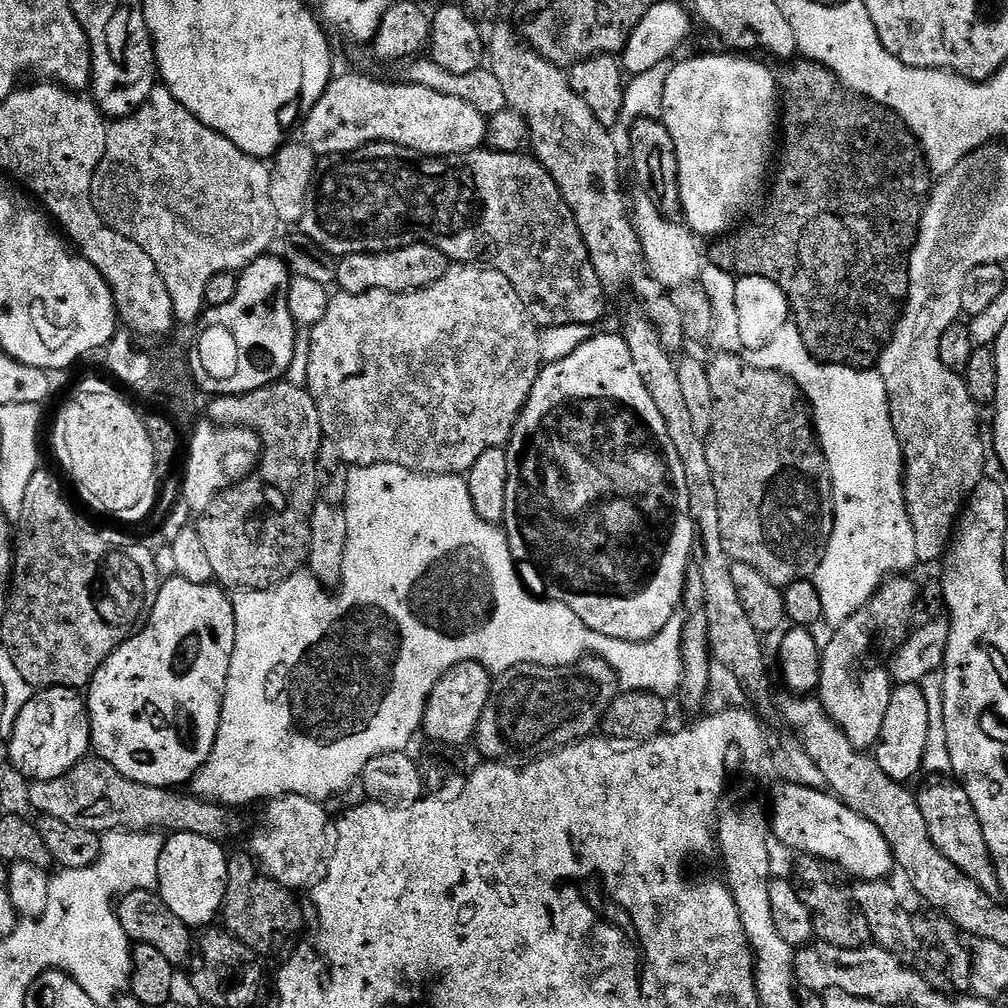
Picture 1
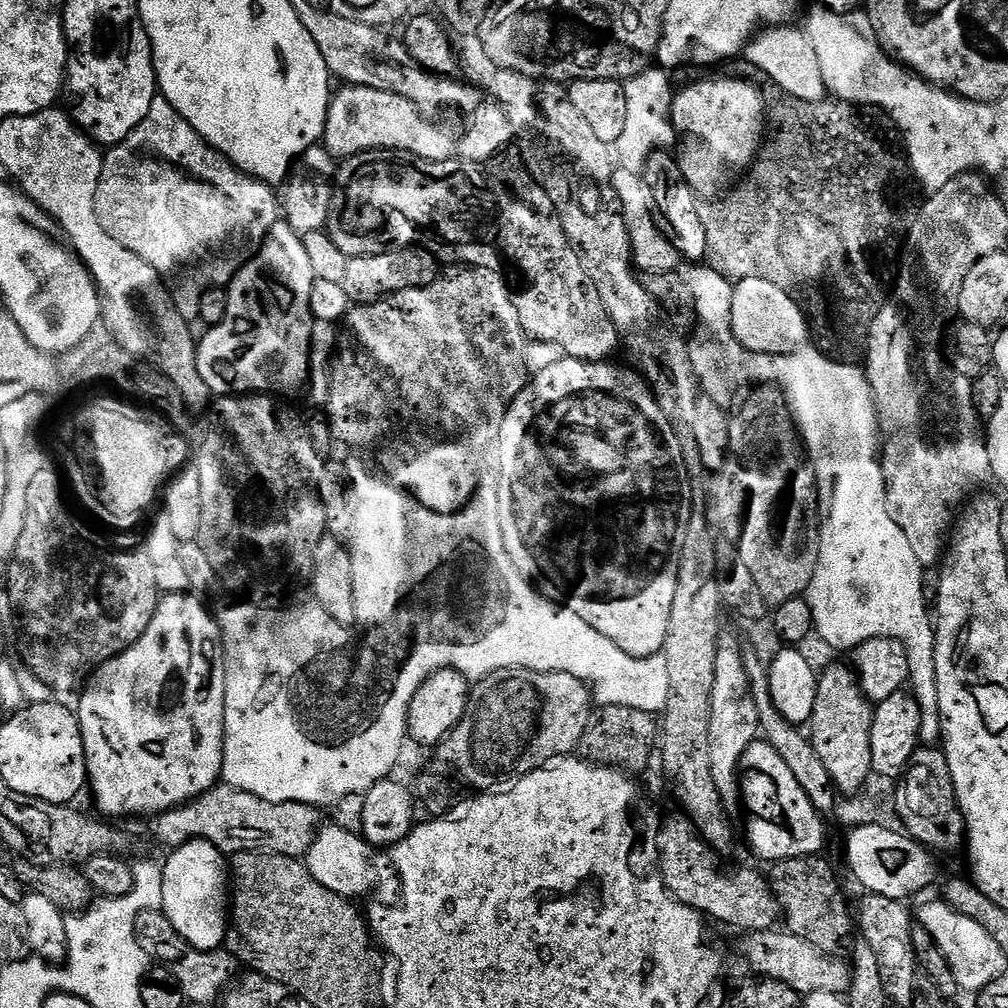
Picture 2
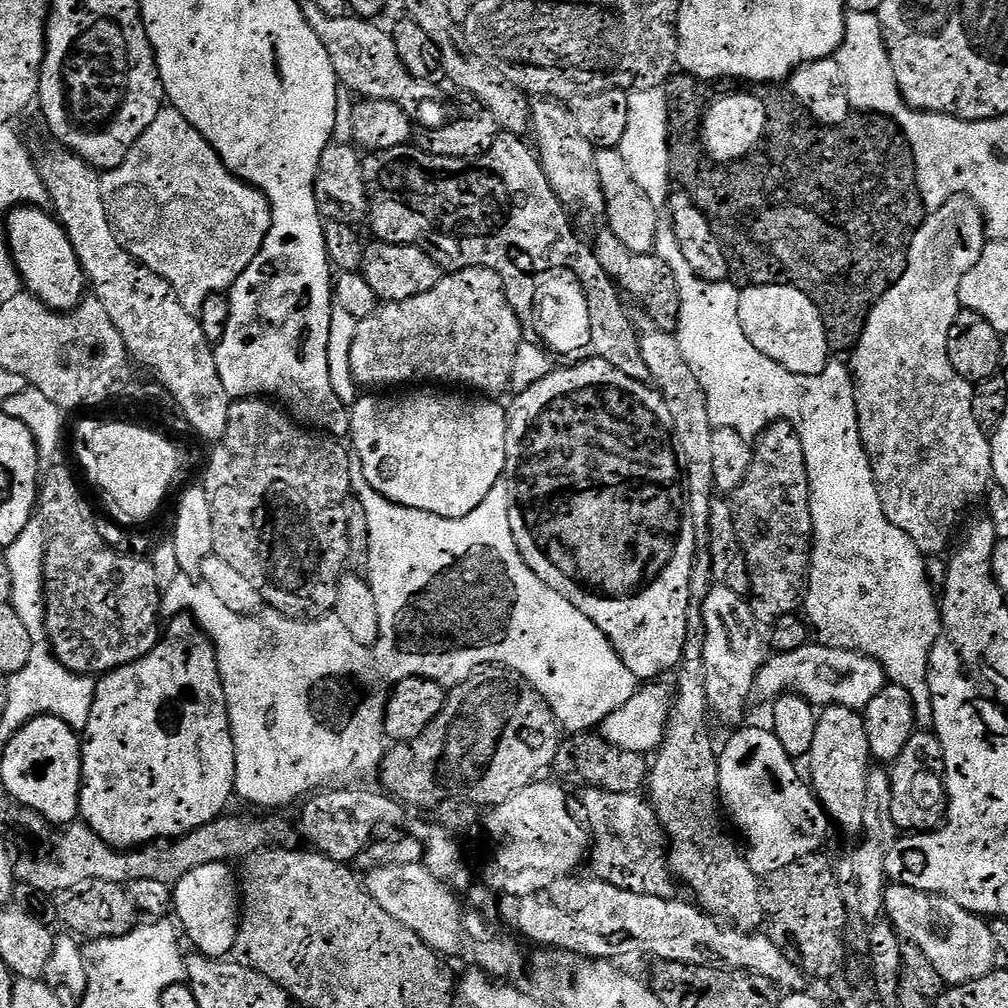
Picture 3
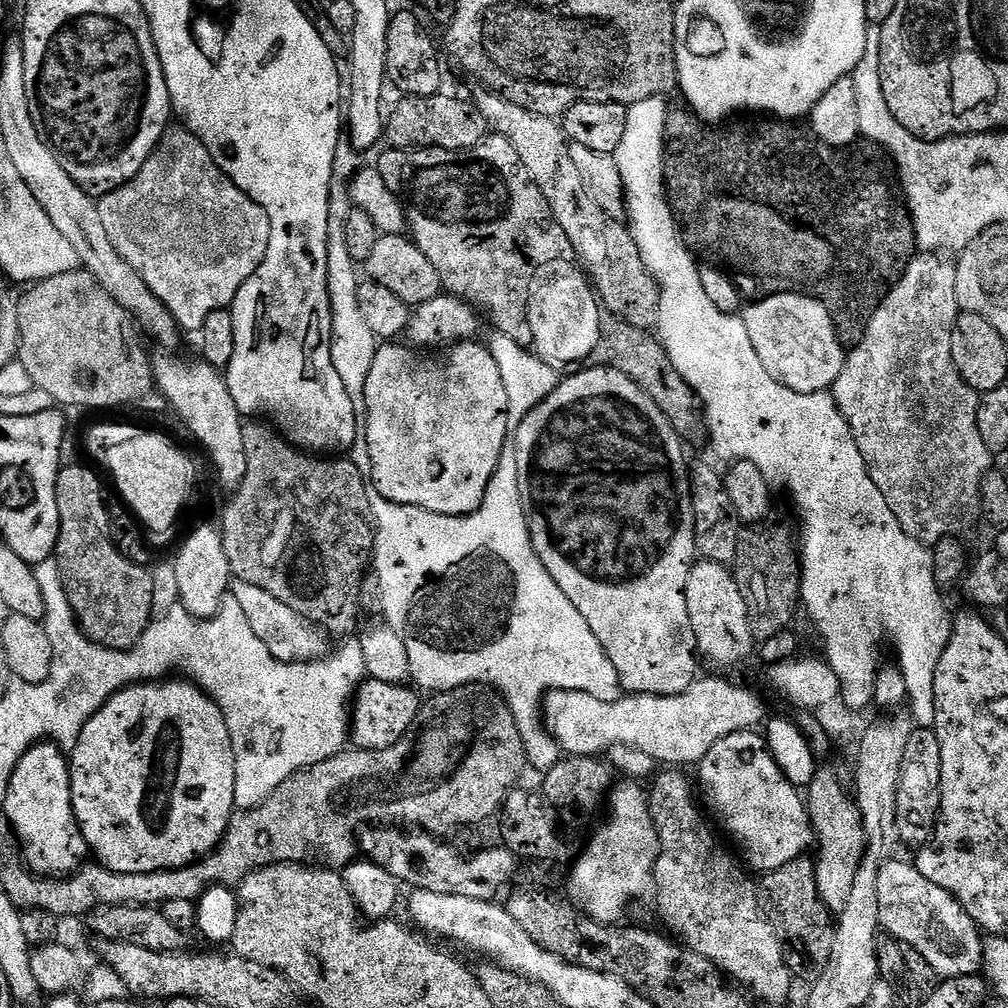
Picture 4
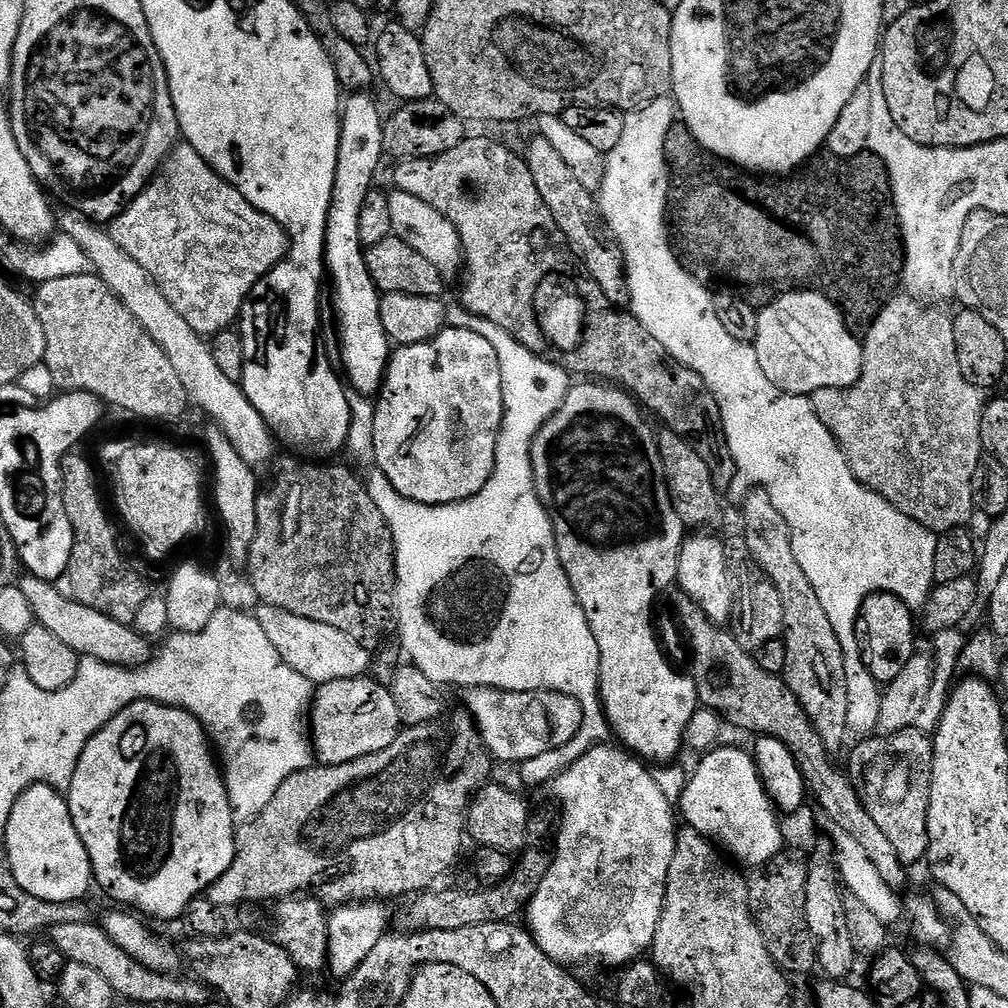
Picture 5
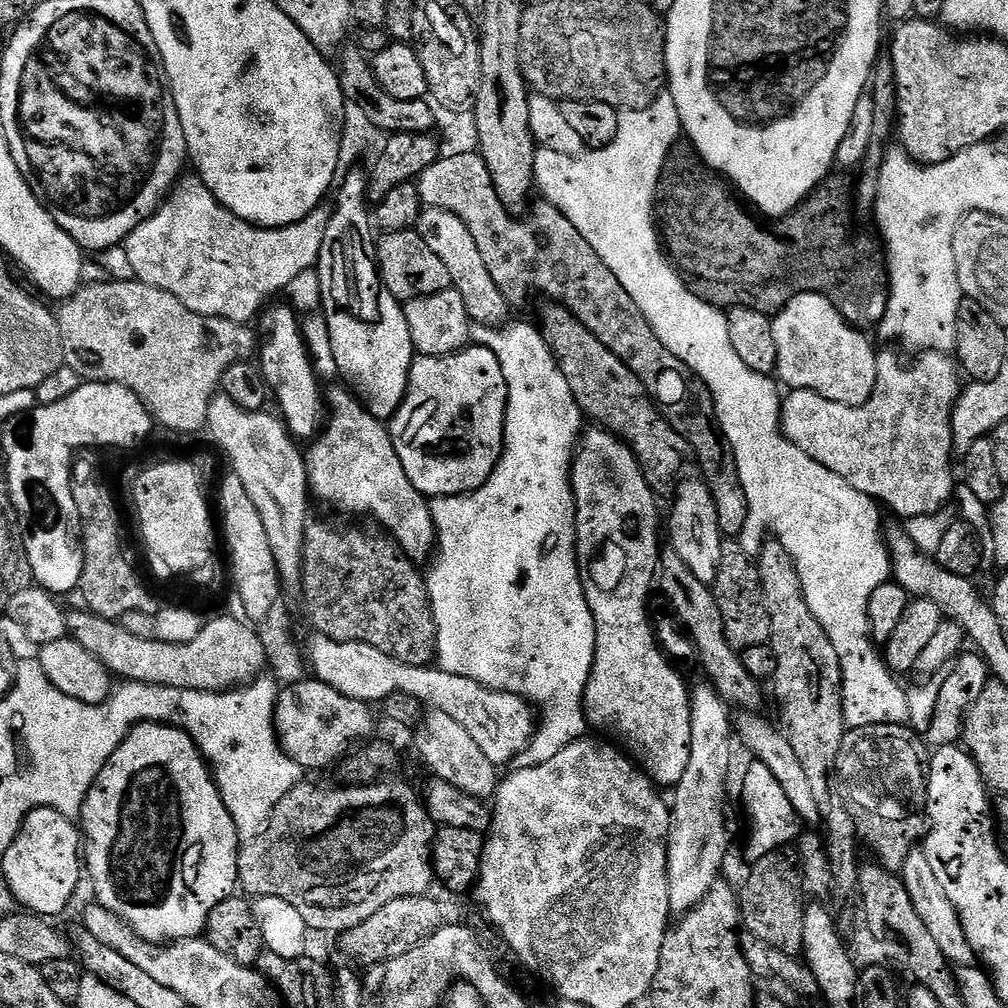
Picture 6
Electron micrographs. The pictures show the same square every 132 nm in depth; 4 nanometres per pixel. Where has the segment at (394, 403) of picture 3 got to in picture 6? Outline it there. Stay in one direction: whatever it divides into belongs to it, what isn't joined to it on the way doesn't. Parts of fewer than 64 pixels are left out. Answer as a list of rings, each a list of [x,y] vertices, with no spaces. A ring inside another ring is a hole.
[[[465,346],[449,356],[421,356],[417,355],[412,362],[412,369],[408,372],[408,392],[395,416],[390,421],[390,431],[394,450],[398,454],[398,462],[402,462],[402,470],[406,470],[406,478],[414,482],[414,486],[425,498],[437,496],[462,496],[466,492],[478,490],[490,478],[490,474],[498,466],[501,454],[504,453],[504,419],[508,409],[508,387],[506,378],[502,374],[502,366],[498,358],[490,350],[479,346]]]

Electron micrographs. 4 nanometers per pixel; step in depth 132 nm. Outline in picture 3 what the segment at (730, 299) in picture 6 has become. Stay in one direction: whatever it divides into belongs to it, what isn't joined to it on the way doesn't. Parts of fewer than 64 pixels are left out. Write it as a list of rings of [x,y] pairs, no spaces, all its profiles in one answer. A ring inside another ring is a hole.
[[[673,74],[664,83],[668,107],[667,175],[672,175],[702,210],[726,256],[728,275],[737,285],[757,288],[763,284],[789,284],[802,290],[820,312],[829,349],[833,353],[851,353],[872,307],[904,273],[914,225],[922,216],[922,204],[912,204],[912,192],[904,184],[908,180],[908,156],[904,156],[900,136],[880,120],[852,120],[840,132],[816,132],[808,120],[797,118],[788,91],[780,86],[760,86],[754,95],[764,102],[766,110],[764,137],[743,160],[717,166],[706,158],[702,147],[706,100],[700,97],[700,88],[701,81],[687,74]]]

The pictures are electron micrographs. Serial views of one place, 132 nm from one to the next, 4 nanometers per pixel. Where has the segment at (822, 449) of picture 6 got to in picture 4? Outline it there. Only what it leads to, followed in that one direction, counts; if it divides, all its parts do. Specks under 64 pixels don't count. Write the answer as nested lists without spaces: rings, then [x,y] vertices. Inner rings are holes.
[[[920,254],[909,262],[907,270],[900,276],[900,281],[897,282],[897,284],[892,285],[892,289],[888,291],[888,295],[884,297],[883,302],[876,307],[876,313],[868,319],[868,326],[864,329],[864,337],[862,337],[862,339],[854,345],[851,351],[847,353],[842,374],[838,374],[838,378],[832,383],[832,387],[830,389],[832,398],[836,403],[838,410],[842,414],[842,418],[846,418],[846,422],[854,434],[854,442],[858,446],[858,454],[862,454],[862,462],[866,462],[866,470],[870,474],[870,478],[874,478],[874,486],[878,486],[878,490],[882,490],[882,498],[886,498],[886,506],[890,506],[890,510],[894,514],[896,521],[902,526],[902,530],[906,530],[906,534],[910,534],[912,541],[920,546],[933,546],[940,539],[959,537],[961,535],[959,532],[966,531],[967,528],[975,522],[975,520],[978,520],[978,517],[980,516],[980,486],[982,484],[982,478],[986,475],[986,473],[993,471],[994,468],[994,464],[992,464],[994,454],[990,450],[986,450],[986,442],[982,442],[982,434],[978,434],[979,395],[958,374],[958,370],[954,366],[954,358],[950,354],[950,338],[952,337],[952,331],[954,330],[954,322],[956,321],[957,316],[960,315],[961,311],[958,306],[958,302],[956,301],[956,265],[951,259],[949,261],[943,260],[942,257],[943,255],[940,254]]]

